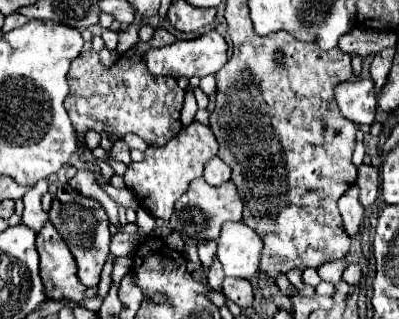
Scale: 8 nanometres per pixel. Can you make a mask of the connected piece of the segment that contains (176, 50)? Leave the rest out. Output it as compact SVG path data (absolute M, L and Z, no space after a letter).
M213 29L191 41L175 41L161 49L151 49L145 55L145 65L151 75L167 75L167 77L207 77L215 75L227 63L227 43Z

